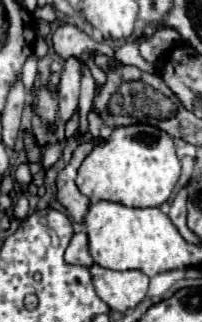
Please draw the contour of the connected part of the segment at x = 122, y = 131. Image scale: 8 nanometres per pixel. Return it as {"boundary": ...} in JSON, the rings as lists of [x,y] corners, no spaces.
{"boundary":[[[149,124],[115,128],[111,136],[97,144],[83,160],[77,174],[77,188],[91,200],[109,200],[133,208],[161,206],[169,200],[181,174],[173,140]]]}

